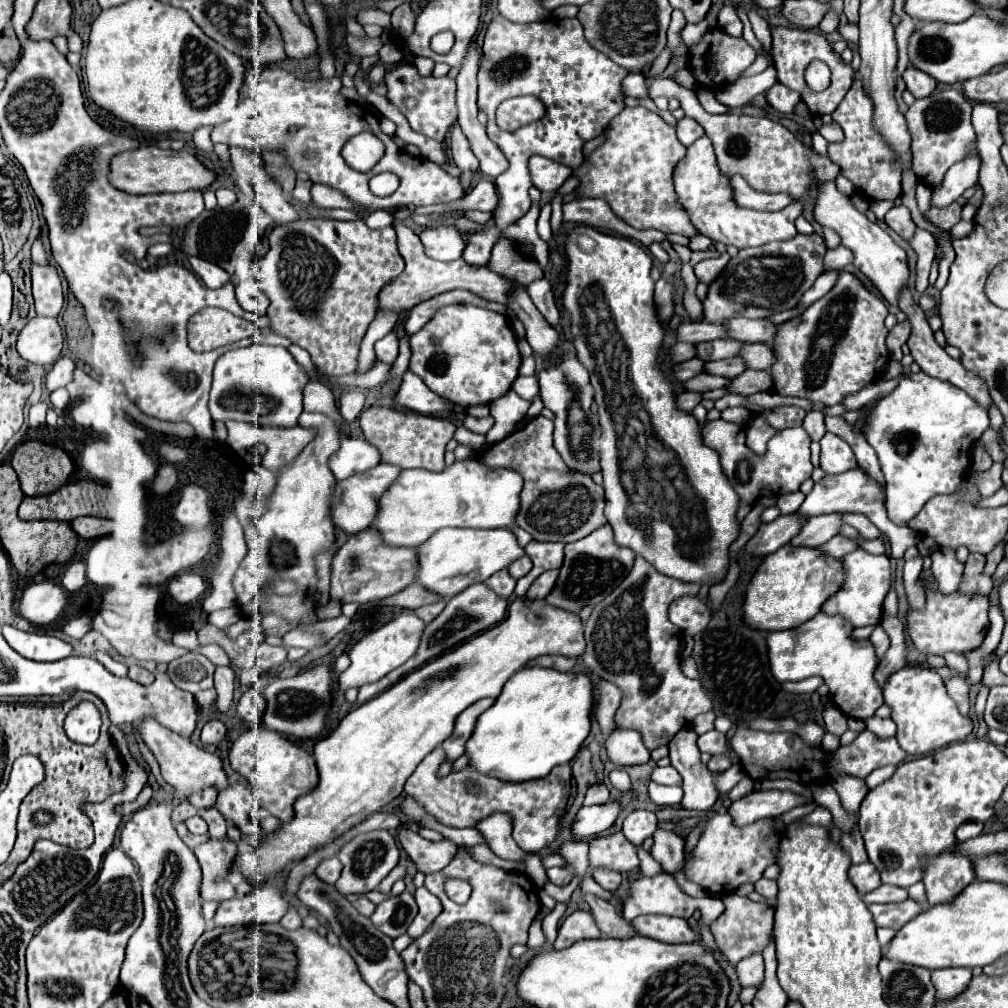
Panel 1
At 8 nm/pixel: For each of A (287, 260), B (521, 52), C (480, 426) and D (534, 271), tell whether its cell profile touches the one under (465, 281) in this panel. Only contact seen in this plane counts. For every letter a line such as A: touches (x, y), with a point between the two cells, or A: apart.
A: touches (402, 269)
B: touches (471, 264)
C: apart
D: touches (501, 274)

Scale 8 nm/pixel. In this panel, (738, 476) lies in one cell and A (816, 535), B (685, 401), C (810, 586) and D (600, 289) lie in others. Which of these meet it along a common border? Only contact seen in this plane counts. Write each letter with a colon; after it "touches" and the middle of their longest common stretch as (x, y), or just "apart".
A: apart
B: apart
C: apart
D: touches (723, 473)

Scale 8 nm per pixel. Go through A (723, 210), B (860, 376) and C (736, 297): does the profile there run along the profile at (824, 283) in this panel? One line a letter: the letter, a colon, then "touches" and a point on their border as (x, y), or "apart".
A: apart
B: touches (826, 293)
C: touches (809, 288)

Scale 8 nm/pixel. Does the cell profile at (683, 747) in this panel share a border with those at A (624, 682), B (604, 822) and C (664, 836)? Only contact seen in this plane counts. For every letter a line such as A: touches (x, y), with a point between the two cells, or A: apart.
A: touches (677, 732)
B: apart
C: apart

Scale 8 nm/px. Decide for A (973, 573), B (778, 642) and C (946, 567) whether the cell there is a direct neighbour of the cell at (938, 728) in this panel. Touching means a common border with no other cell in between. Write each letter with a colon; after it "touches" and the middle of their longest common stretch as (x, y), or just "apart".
A: apart
B: touches (882, 695)
C: apart

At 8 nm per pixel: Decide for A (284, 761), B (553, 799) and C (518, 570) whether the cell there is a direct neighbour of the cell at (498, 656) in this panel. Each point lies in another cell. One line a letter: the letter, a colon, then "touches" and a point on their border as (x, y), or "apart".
A: touches (307, 792)
B: touches (416, 766)
C: apart

